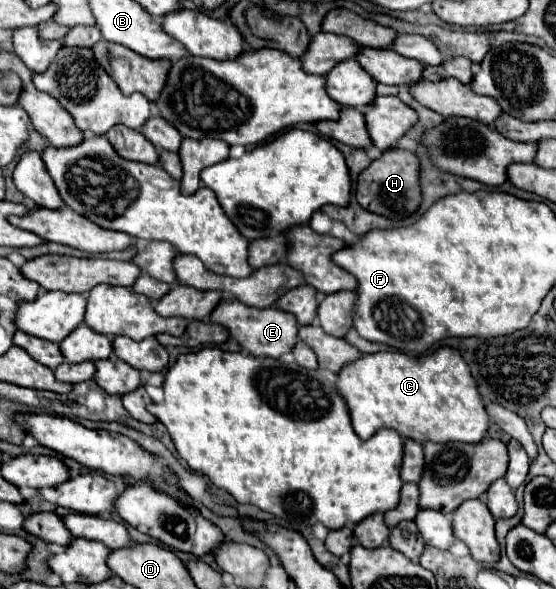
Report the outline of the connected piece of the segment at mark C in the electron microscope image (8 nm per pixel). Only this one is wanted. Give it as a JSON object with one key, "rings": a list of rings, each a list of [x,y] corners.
{"rings":[[[439,348],[433,354],[421,354],[421,356],[409,356],[403,352],[377,352],[377,354],[365,354],[353,364],[345,366],[343,372],[337,376],[337,388],[341,396],[345,398],[351,422],[361,440],[369,440],[377,430],[381,428],[393,428],[405,438],[417,440],[417,442],[465,442],[465,444],[479,444],[487,438],[489,430],[489,414],[485,410],[483,398],[479,394],[479,386],[475,378],[471,376],[469,366],[461,358],[461,354],[455,348]]]}

